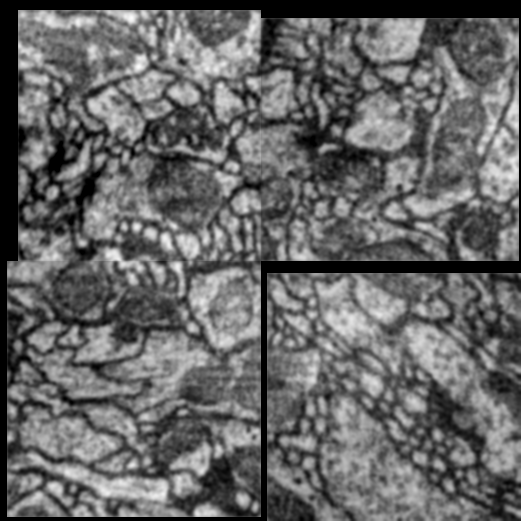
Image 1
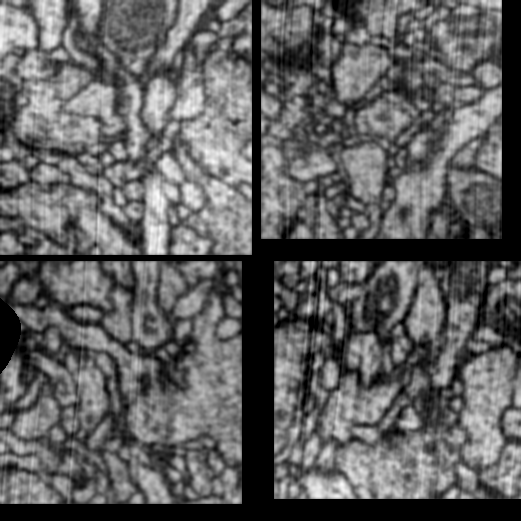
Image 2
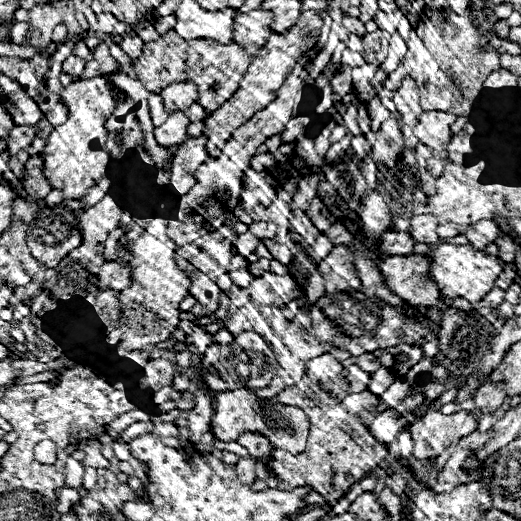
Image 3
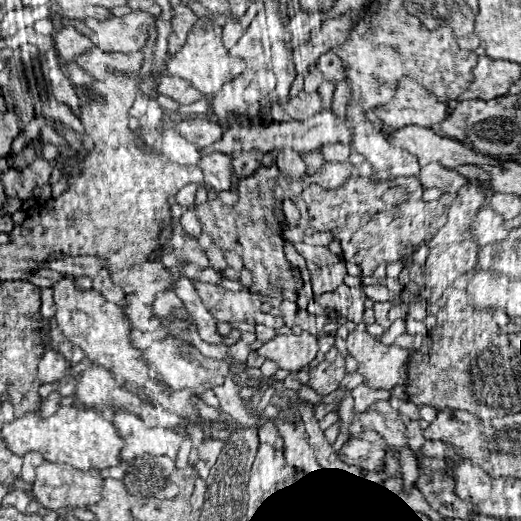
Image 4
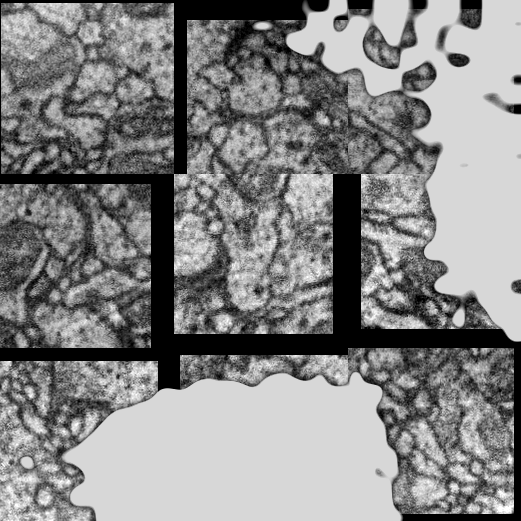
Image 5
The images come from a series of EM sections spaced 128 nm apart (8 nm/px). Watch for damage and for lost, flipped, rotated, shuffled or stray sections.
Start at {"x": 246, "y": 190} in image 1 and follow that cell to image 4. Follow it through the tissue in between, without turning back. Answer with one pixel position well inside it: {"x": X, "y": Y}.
{"x": 201, "y": 132}

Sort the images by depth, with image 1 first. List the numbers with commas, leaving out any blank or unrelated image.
1, 5, 3, 2, 4

